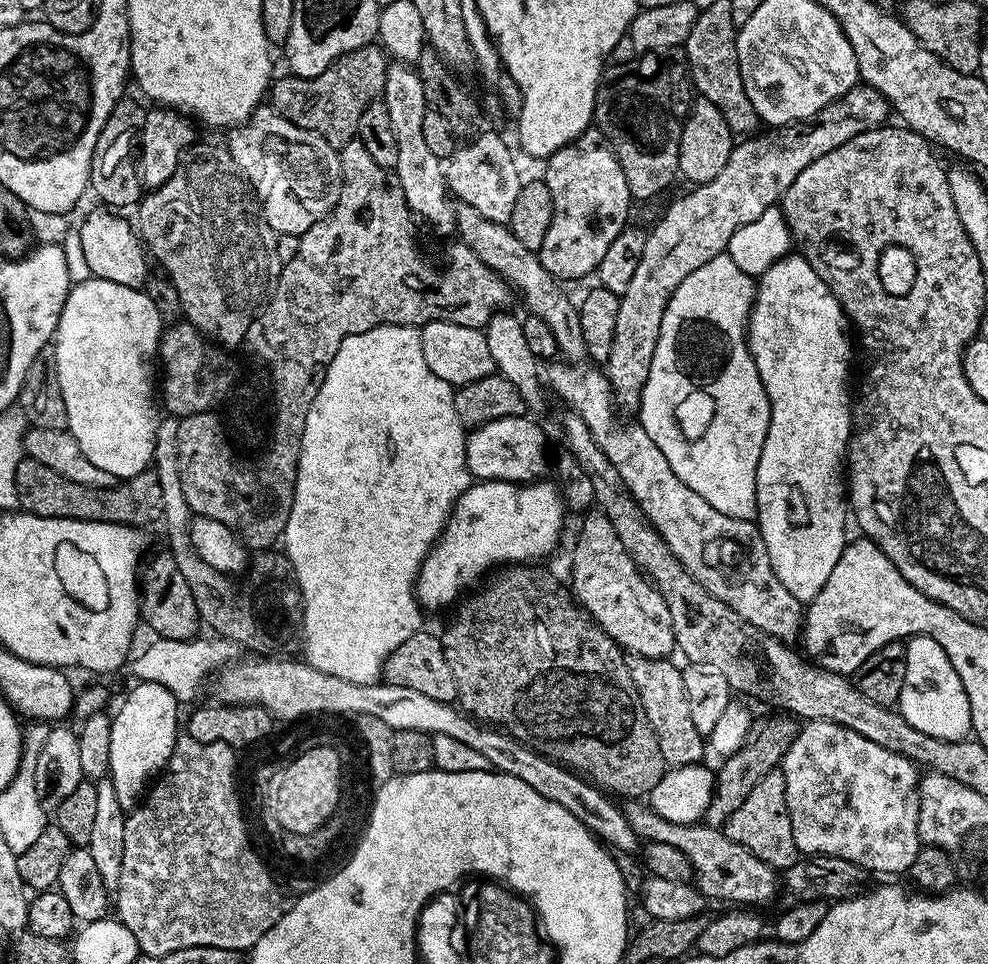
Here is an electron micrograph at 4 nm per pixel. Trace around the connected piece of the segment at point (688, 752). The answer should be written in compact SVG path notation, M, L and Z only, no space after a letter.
M629 655L627 657L630 678L634 678L634 686L638 686L638 698L642 702L642 710L646 710L646 718L654 730L654 738L658 738L658 750L662 750L662 758L668 768L682 768L691 764L699 764L705 758L706 740L694 727L690 719L690 706L686 703L686 686L683 671L675 668L671 659L648 660L644 656Z

